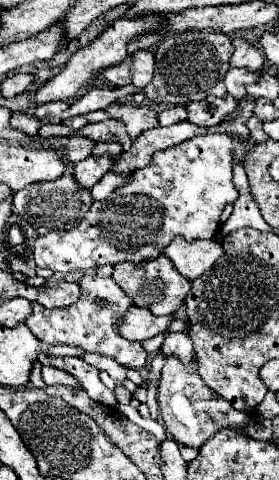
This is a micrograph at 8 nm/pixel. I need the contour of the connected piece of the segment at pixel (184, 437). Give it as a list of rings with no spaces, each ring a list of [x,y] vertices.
[[[169,355],[165,359],[163,371],[161,371],[161,379],[159,379],[159,393],[157,393],[157,401],[159,401],[159,413],[163,417],[163,423],[167,427],[167,431],[173,435],[173,439],[179,445],[191,447],[191,449],[201,449],[219,429],[223,427],[231,427],[231,429],[245,429],[253,417],[253,411],[237,411],[233,409],[233,405],[215,395],[215,391],[211,391],[199,371],[197,371],[197,357],[193,355],[191,363],[181,363],[181,359],[177,355]]]

